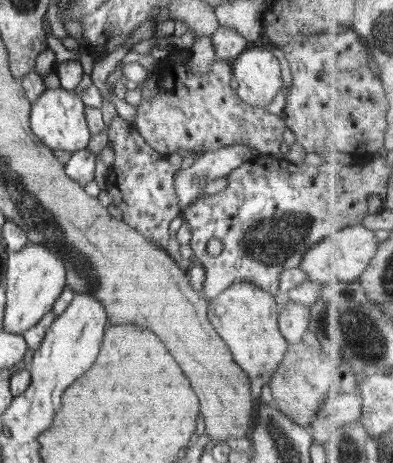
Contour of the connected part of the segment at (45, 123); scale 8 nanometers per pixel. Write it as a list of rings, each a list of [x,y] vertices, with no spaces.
[[[64,88],[44,90],[31,104],[29,122],[34,135],[51,150],[75,152],[86,148],[91,139],[90,128],[85,118],[85,105],[74,90]]]

